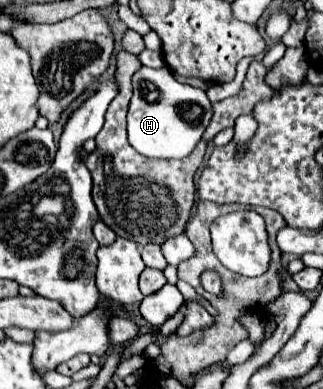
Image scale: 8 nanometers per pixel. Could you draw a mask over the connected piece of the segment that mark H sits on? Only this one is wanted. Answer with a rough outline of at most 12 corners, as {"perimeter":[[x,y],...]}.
{"perimeter":[[167,68],[133,74],[129,144],[185,158],[213,108]]}

